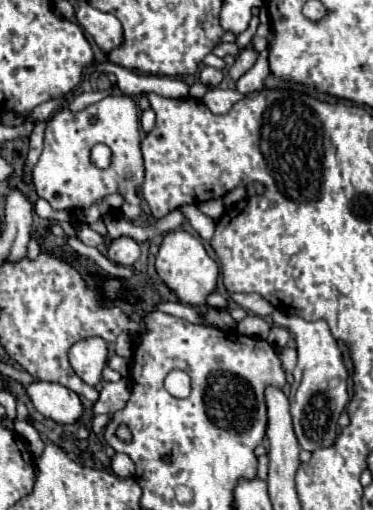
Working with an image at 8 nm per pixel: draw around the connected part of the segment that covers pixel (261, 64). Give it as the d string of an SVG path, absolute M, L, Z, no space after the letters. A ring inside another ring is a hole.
M270 29L268 33L268 43L264 47L264 51L260 51L258 55L258 61L254 63L254 67L250 71L246 71L238 81L236 81L236 89L242 93L242 95L250 95L250 93L256 93L262 89L264 85L264 79L268 77L270 69L268 69L268 55L270 55L270 45L274 41L274 31Z

